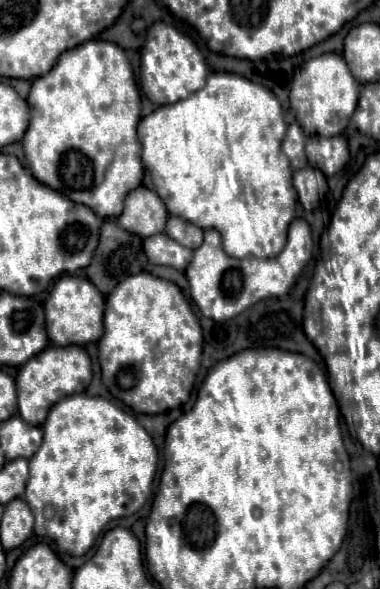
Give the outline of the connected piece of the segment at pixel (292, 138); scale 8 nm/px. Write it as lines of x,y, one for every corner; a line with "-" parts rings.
292,123
286,131
286,137
282,141
282,151
288,155
292,169
306,167
306,155
304,155
304,131
298,123

